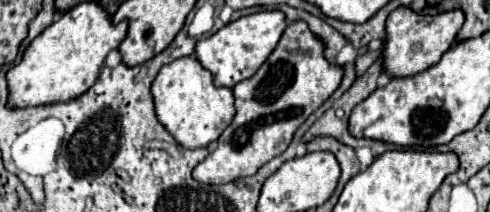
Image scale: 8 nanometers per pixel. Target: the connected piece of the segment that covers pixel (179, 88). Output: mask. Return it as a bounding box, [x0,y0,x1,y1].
[152,55,234,149]

